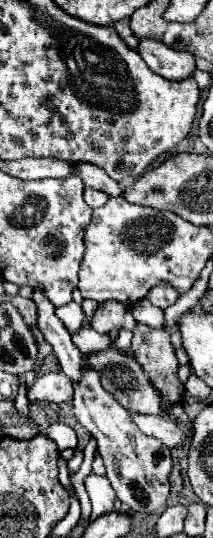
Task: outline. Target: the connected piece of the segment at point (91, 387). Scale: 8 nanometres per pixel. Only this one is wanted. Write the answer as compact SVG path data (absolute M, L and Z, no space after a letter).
M82 365L82 379L74 385L74 415L76 419L96 437L98 453L104 459L106 475L116 491L116 497L130 507L130 511L162 511L168 499L168 469L172 467L170 449L136 431L136 425L130 421L130 413L102 387L100 371L90 365Z

